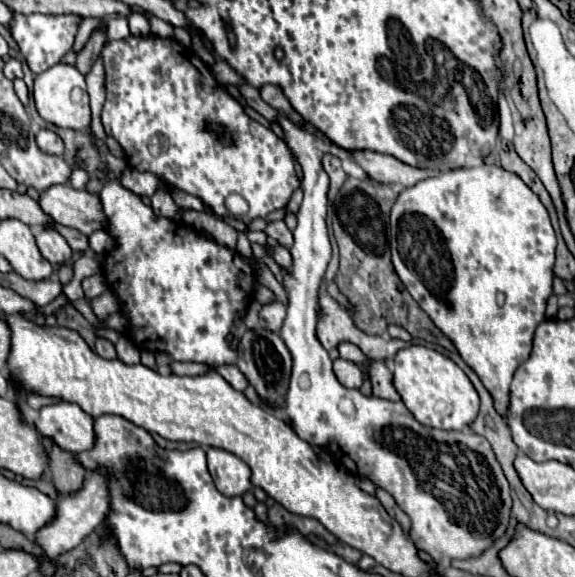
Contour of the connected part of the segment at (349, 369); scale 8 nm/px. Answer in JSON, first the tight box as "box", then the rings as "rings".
{"box":[333,358,363,389],"rings":[[[337,358],[333,362],[333,372],[339,378],[339,382],[346,388],[359,389],[363,384],[363,372],[359,370],[357,364],[353,364],[349,360]]]}

